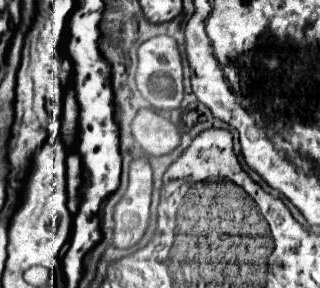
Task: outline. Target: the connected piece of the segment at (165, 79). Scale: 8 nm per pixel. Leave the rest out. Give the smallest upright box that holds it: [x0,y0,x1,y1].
[136,36,184,110]

